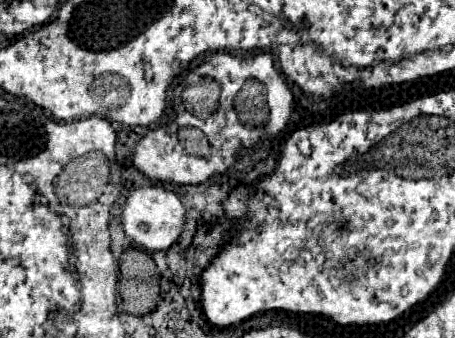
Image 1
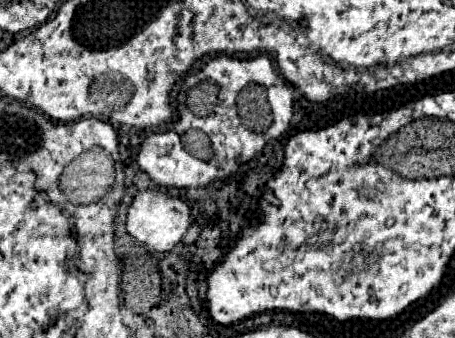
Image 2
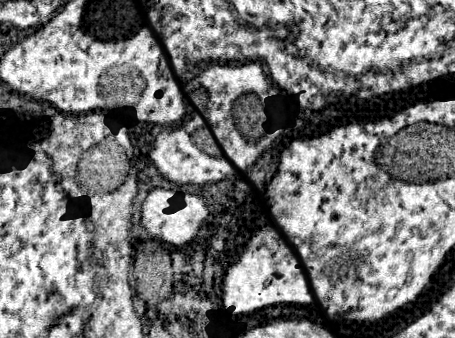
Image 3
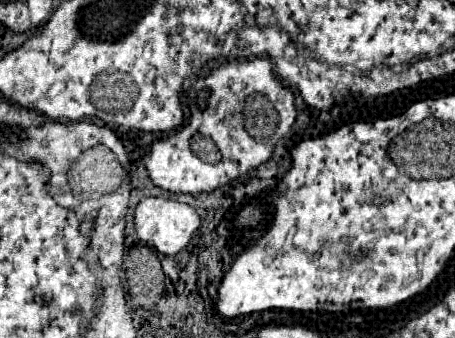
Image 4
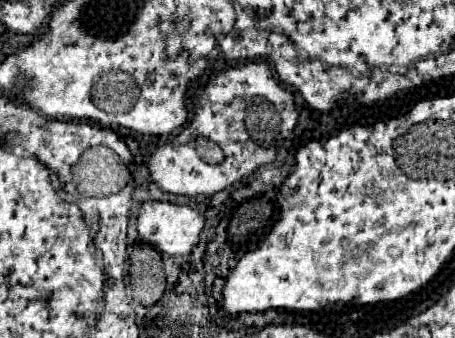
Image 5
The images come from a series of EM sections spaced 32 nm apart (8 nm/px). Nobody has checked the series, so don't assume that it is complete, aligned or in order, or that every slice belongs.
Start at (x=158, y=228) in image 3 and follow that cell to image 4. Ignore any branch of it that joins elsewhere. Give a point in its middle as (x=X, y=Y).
(x=165, y=225)

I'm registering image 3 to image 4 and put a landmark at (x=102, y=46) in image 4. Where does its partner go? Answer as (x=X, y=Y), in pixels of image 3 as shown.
(x=111, y=40)

